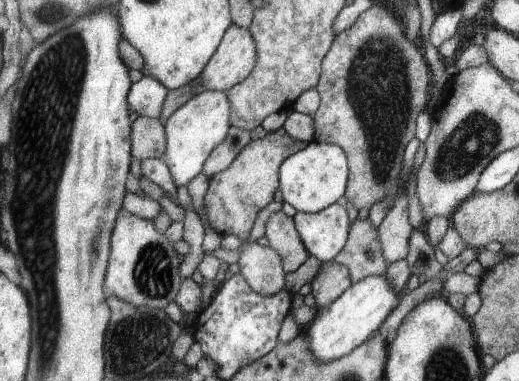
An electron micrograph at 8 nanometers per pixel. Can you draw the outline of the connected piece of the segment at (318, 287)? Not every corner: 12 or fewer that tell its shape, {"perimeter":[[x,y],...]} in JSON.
{"perimeter":[[326,262],[311,281],[316,306],[332,305],[352,284],[347,266]]}

